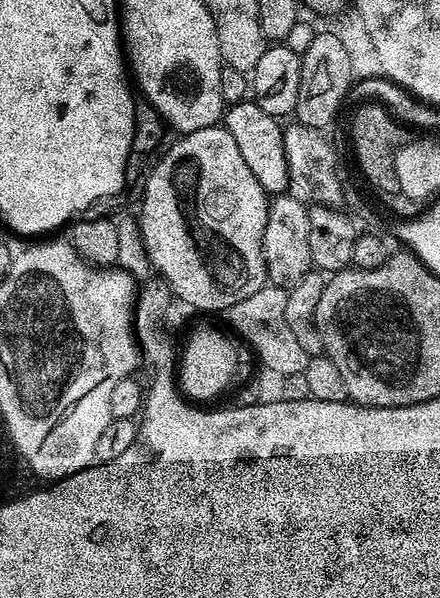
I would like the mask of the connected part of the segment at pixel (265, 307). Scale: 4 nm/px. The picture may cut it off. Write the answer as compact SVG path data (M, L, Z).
M266 284L254 292L254 296L246 296L246 300L238 300L226 312L228 322L252 345L254 353L260 357L259 365L263 368L274 368L274 372L302 374L310 355L302 352L302 344L290 332L290 324L286 324L286 300L288 290L283 286Z

